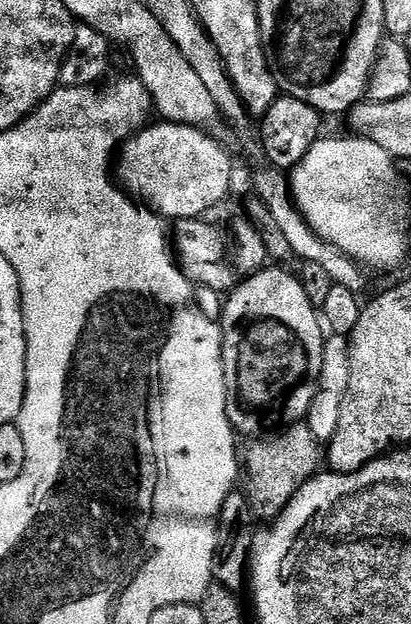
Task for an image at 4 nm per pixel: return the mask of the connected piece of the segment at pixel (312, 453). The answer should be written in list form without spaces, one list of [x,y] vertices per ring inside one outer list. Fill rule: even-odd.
[[[287,426],[274,434],[252,439],[248,444],[251,445],[247,448],[247,456],[245,452],[247,506],[252,517],[259,519],[260,516],[264,522],[270,522],[282,514],[293,494],[317,475],[324,463],[325,452],[321,441],[306,426]]]

